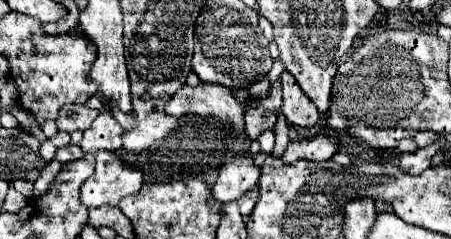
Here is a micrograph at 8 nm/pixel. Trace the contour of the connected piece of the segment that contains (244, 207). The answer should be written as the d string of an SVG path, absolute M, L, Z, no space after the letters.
M253 187L251 191L247 191L237 203L239 203L239 209L241 209L241 215L249 215L257 203L257 197L259 197L259 189Z

